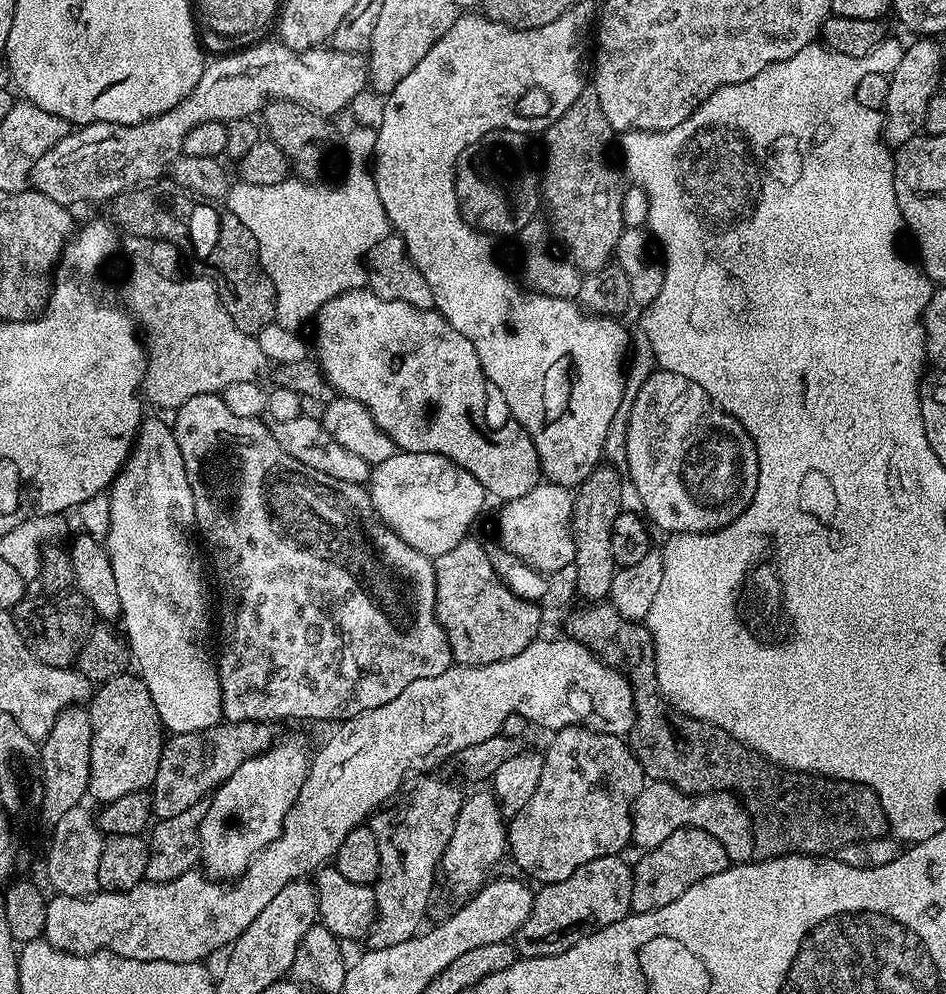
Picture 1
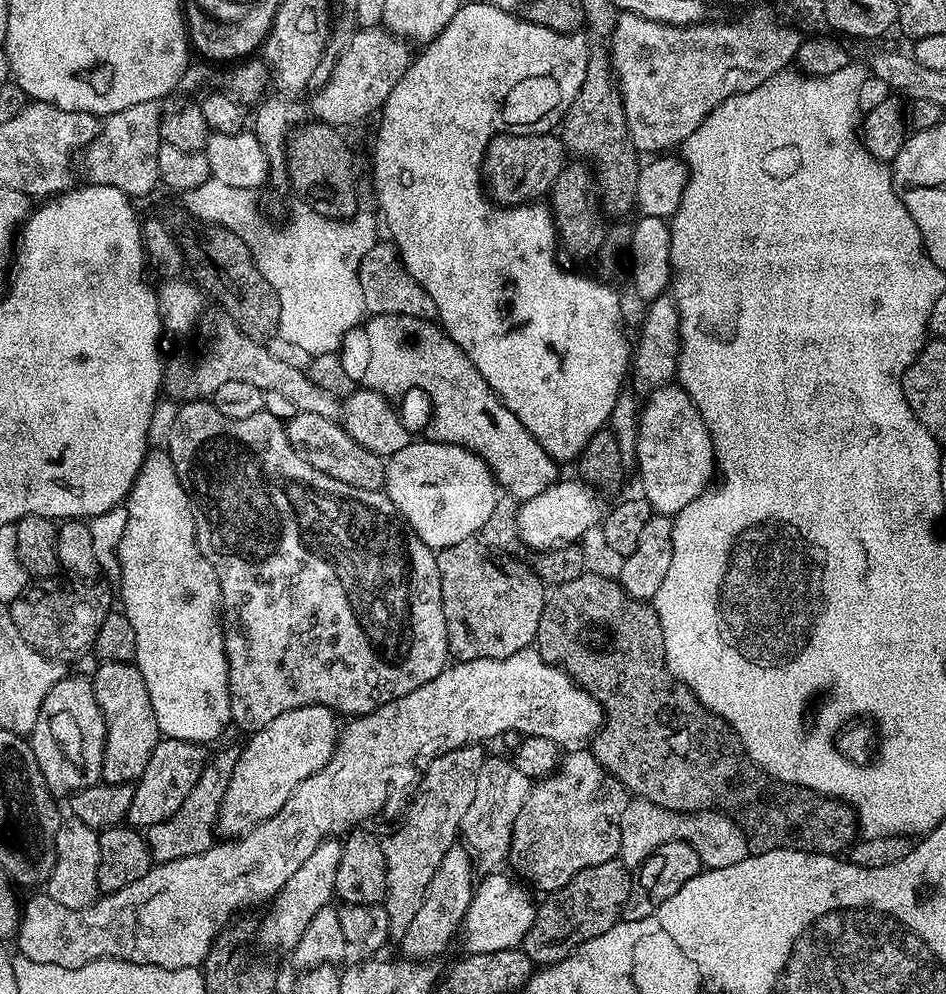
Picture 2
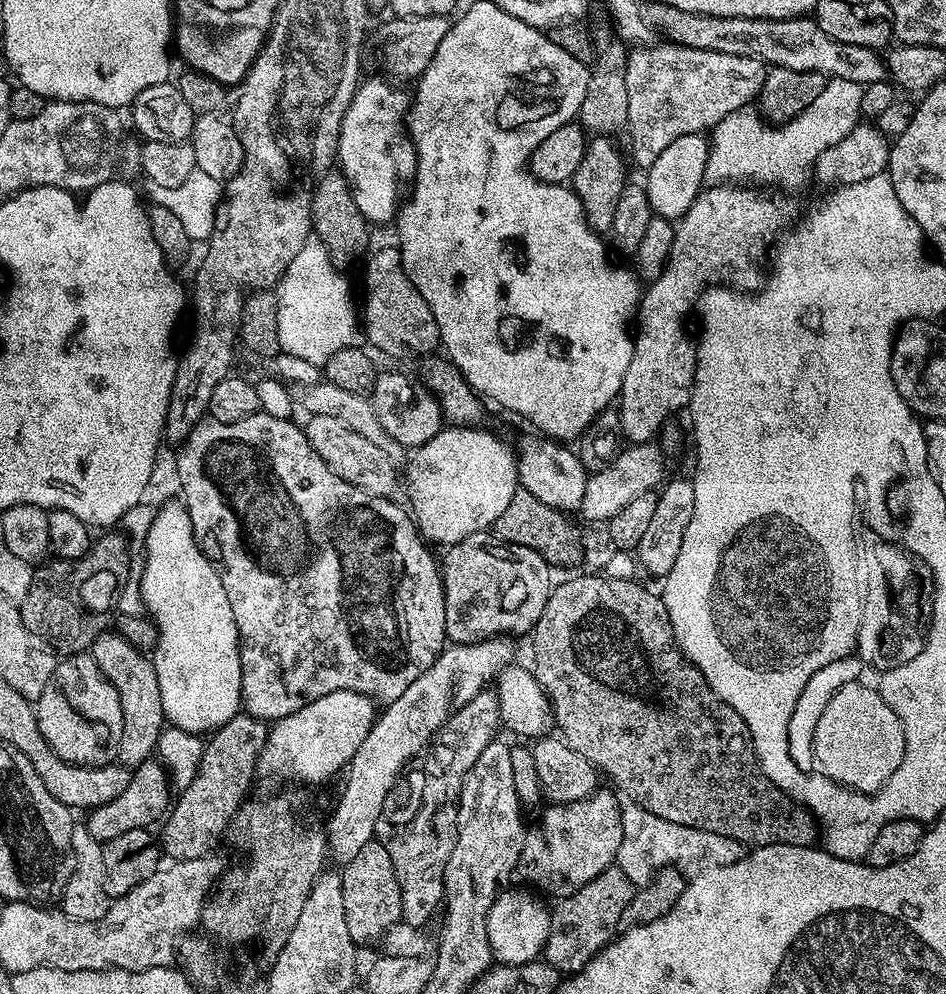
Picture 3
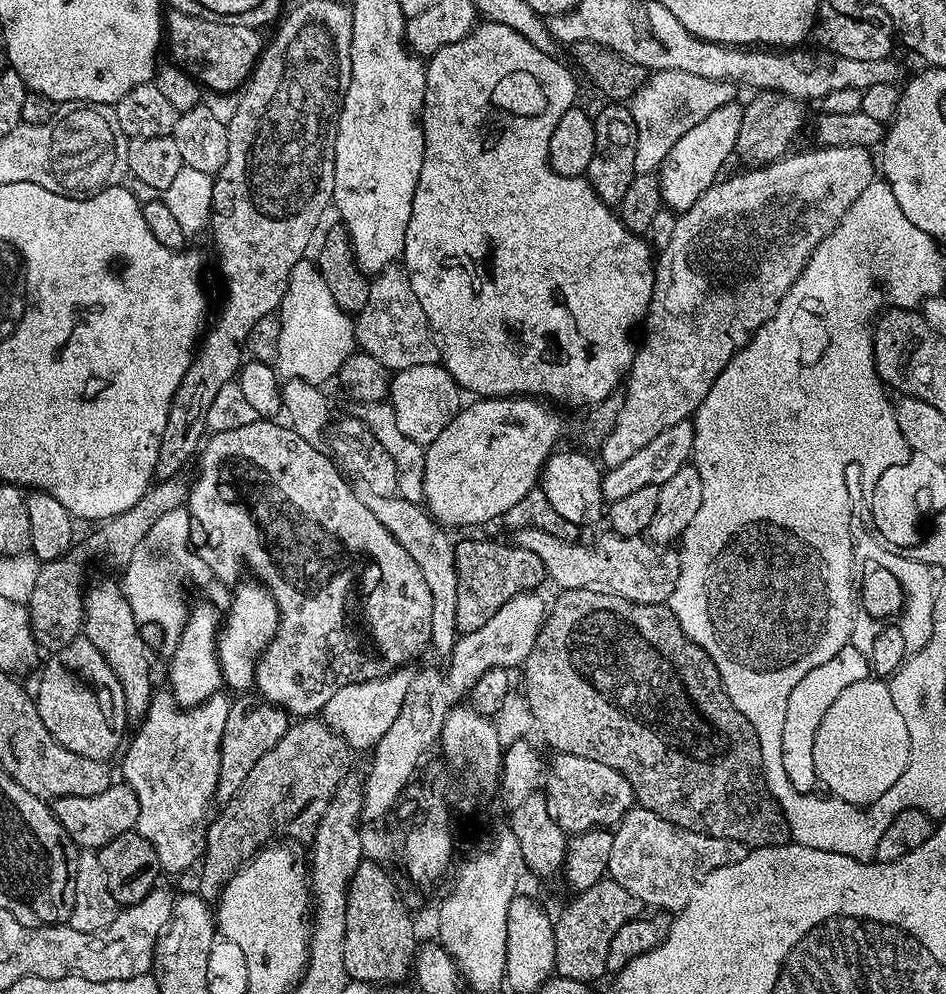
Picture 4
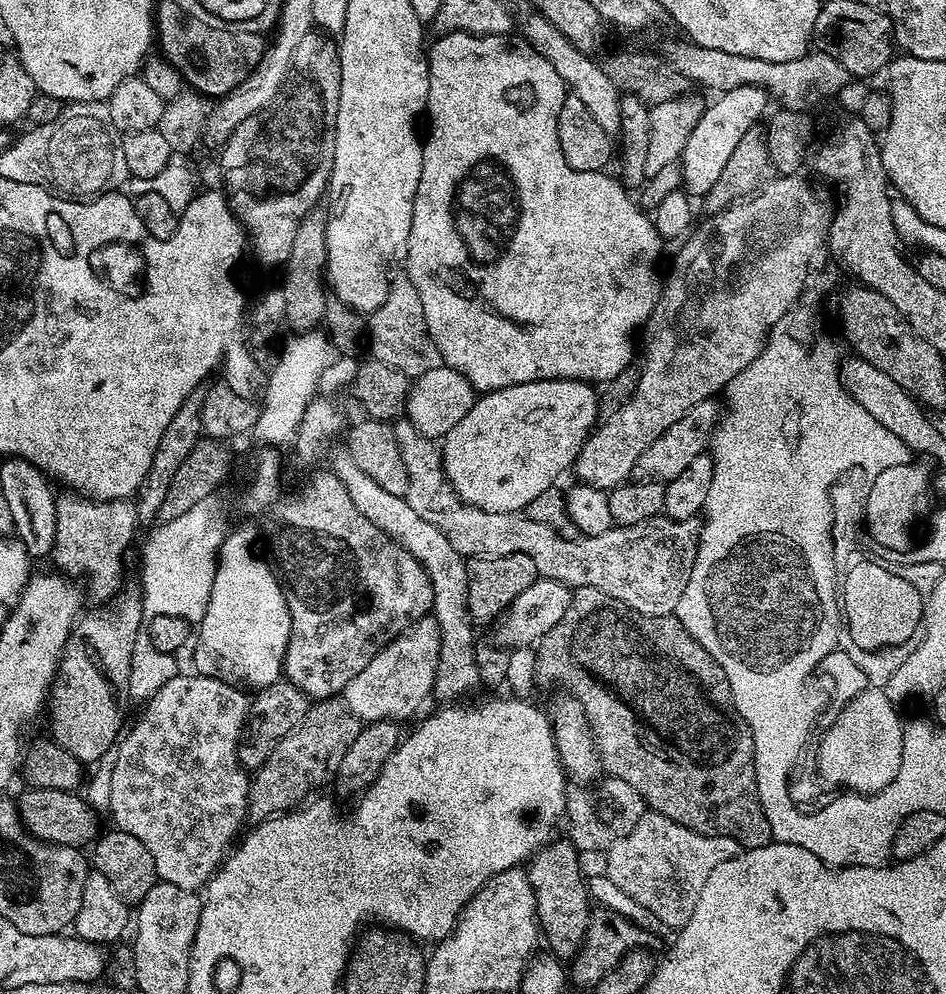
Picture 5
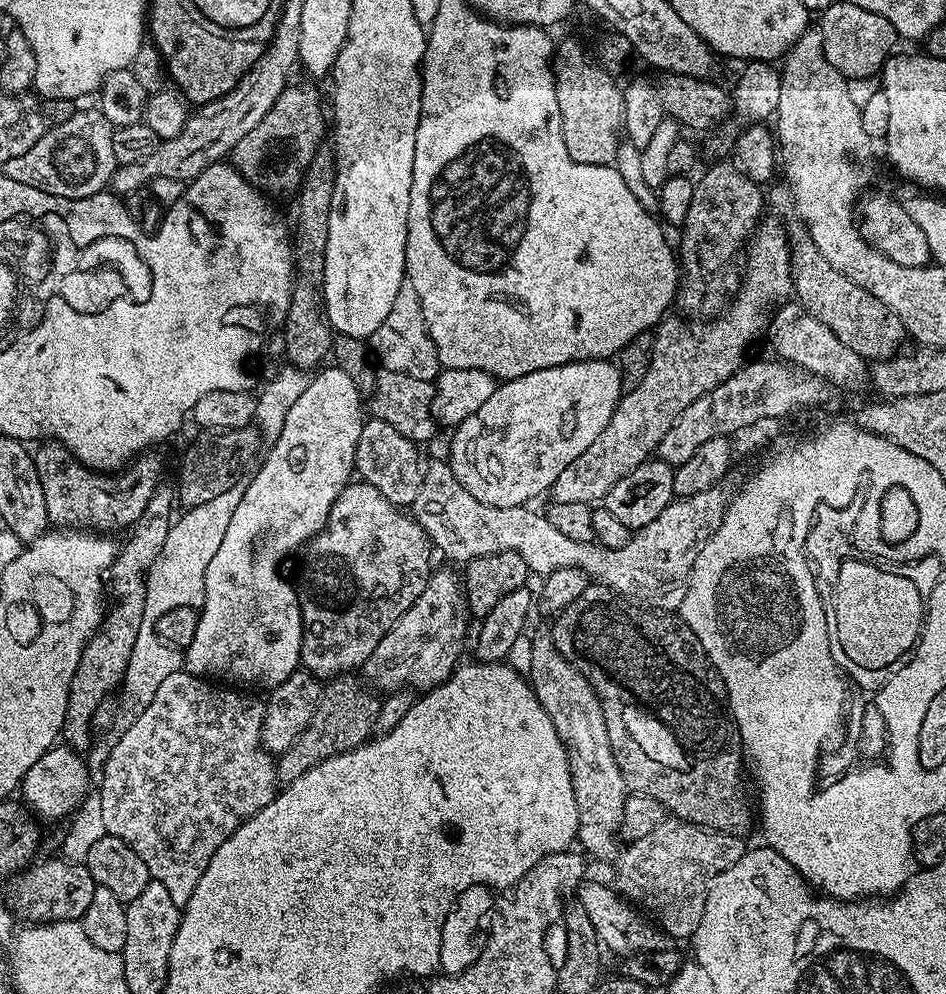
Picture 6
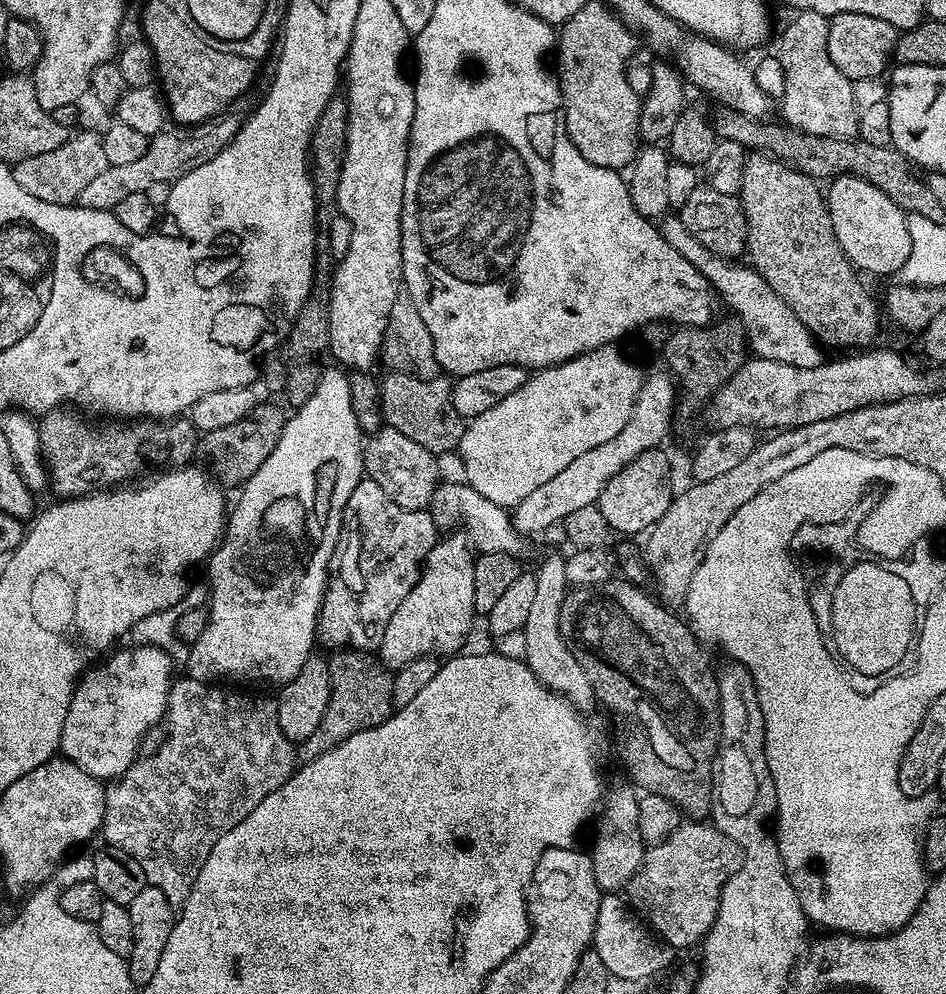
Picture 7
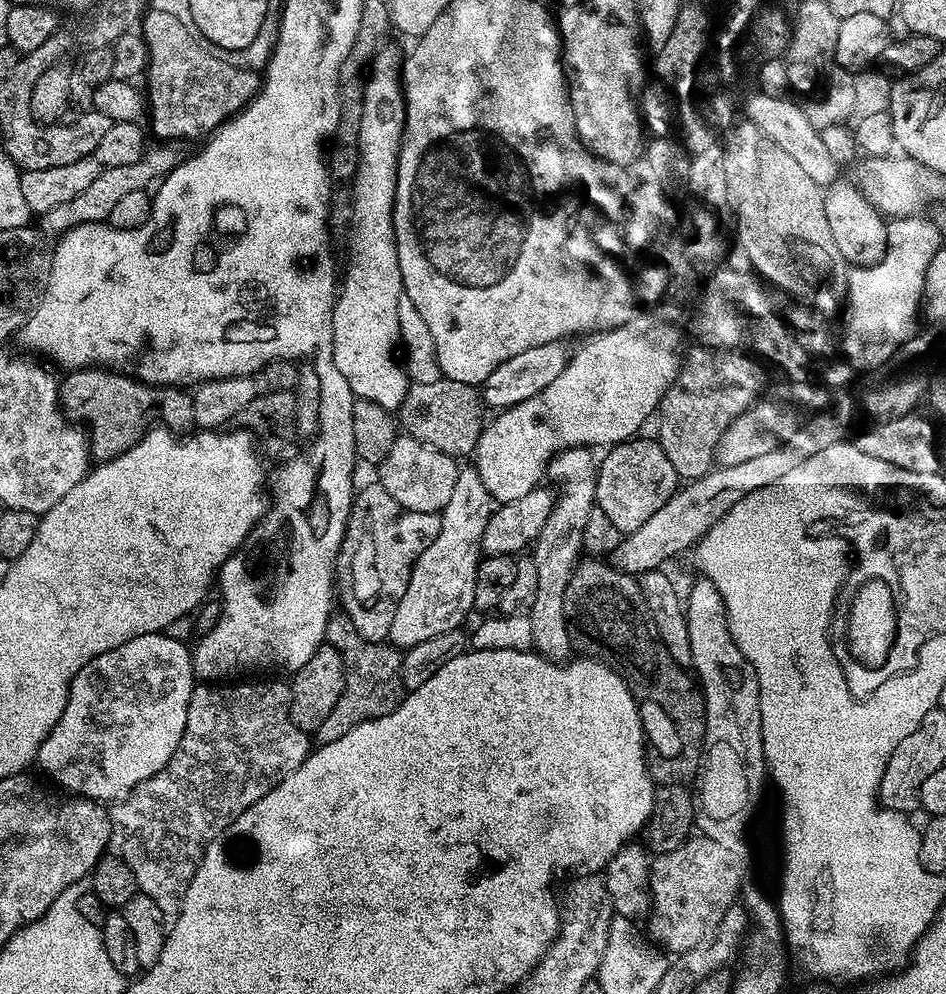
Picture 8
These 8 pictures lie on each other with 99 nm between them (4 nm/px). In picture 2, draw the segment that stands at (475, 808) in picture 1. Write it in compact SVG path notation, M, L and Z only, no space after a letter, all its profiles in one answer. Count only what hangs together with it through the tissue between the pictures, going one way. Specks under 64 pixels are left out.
M453 846L446 850L446 858L438 862L438 870L434 870L434 878L430 878L430 886L426 890L426 898L422 906L418 906L418 914L414 914L410 926L404 935L399 937L398 944L405 957L410 961L431 961L452 940L456 931L461 931L464 915L470 906L474 891L472 880L473 857L467 847Z

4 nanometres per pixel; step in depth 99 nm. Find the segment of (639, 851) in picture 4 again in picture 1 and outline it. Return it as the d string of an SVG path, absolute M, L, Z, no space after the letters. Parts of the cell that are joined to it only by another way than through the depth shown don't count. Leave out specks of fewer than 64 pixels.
M661 780L645 783L644 789L632 804L631 843L637 844L640 850L657 848L666 842L666 838L670 838L670 834L674 834L674 830L683 828L697 828L716 838L732 864L747 864L753 859L752 820L739 796L728 790L689 794Z

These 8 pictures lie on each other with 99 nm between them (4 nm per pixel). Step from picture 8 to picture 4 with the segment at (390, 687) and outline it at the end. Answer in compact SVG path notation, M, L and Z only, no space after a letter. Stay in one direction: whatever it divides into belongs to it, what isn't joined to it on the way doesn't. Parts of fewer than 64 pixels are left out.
M300 718L295 722L289 723L286 734L282 734L282 738L279 742L270 750L266 750L266 754L262 754L262 758L258 758L257 764L250 770L250 775L247 776L246 782L242 782L242 786L236 791L234 798L230 798L223 805L224 809L217 814L216 821L214 821L214 816L211 823L207 825L204 846L202 849L202 859L198 864L198 873L200 872L200 888L198 888L198 895L209 902L215 901L217 897L219 897L220 891L230 882L232 875L235 874L239 868L243 868L261 848L271 845L277 838L284 838L280 836L289 836L292 840L305 840L305 842L311 841L316 835L318 822L322 822L322 814L326 814L326 806L330 806L330 800L334 798L334 792L338 790L342 778L346 778L350 775L351 768L348 767L352 764L352 756L354 756L354 749L341 738L340 733L332 729L330 725L324 723L323 719Z

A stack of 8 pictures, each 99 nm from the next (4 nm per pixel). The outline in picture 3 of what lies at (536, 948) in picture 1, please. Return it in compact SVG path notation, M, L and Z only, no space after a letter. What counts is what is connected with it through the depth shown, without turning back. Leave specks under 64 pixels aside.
M618 867L602 870L598 878L586 882L582 890L563 897L557 908L551 909L549 936L543 948L543 959L562 974L581 972L617 935L621 927L622 910L630 906L634 886Z

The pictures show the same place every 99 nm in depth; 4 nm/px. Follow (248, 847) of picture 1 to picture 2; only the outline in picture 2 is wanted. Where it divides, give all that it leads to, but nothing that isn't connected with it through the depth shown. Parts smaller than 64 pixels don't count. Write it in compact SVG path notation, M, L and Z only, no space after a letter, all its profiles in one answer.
M311 704L302 706L298 710L286 710L286 714L278 714L278 718L274 718L274 722L266 722L266 726L262 726L262 730L251 733L247 737L248 745L240 748L240 757L234 766L230 786L226 786L226 798L222 798L218 821L219 831L221 833L224 831L223 835L228 838L243 838L251 828L258 827L262 821L278 814L278 810L282 810L286 798L290 798L290 794L294 794L297 786L306 782L306 778L310 778L318 770L322 770L322 766L332 756L338 739L336 720L338 720L337 713L333 712L331 708L321 704Z

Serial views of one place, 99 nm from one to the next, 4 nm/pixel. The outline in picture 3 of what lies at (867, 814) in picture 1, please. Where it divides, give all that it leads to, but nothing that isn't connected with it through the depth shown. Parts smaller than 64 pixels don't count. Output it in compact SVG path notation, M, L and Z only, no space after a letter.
M610 574L576 576L565 584L557 583L548 596L546 606L542 610L542 618L538 618L538 622L532 627L530 639L532 639L533 665L531 664L531 667L534 669L536 681L544 687L548 701L552 703L554 724L559 735L568 743L570 750L582 754L582 758L589 760L595 766L597 773L604 775L605 772L617 784L615 787L621 793L624 791L628 795L627 799L631 803L650 810L650 814L658 814L658 818L666 818L666 822L678 822L682 826L729 836L749 849L765 848L771 844L813 847L818 840L818 824L813 813L807 807L797 804L784 793L784 789L774 786L774 782L766 778L766 774L760 769L755 751L750 750L746 722L742 722L740 715L726 702L722 702L718 694L710 690L706 678L702 678L697 668L689 664L680 647L676 645L670 626L670 614L664 605L663 595L656 593L655 596L650 589L636 583L635 579L623 580L614 578Z

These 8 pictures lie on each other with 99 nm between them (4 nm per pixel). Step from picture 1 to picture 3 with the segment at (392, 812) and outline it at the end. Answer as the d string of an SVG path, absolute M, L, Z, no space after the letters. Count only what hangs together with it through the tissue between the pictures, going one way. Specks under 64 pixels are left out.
M495 691L479 692L470 698L470 702L456 709L448 719L447 727L439 733L438 740L444 744L431 745L432 761L424 768L424 785L420 788L420 805L416 813L392 837L383 841L386 850L390 850L390 862L394 862L398 878L403 923L423 929L424 923L443 905L444 871L456 841L456 805L460 803L464 776L478 760L478 754L493 743L492 728L499 729L501 724L500 703Z

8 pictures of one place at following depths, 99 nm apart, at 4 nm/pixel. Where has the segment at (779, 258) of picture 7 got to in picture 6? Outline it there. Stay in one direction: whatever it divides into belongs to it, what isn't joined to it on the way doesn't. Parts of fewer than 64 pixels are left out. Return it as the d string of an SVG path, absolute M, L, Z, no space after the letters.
M800 230L797 236L791 237L790 251L795 299L814 318L828 326L835 338L850 346L867 362L889 360L901 351L900 343L906 340L906 333L898 315L837 270L822 249L809 238L807 231Z

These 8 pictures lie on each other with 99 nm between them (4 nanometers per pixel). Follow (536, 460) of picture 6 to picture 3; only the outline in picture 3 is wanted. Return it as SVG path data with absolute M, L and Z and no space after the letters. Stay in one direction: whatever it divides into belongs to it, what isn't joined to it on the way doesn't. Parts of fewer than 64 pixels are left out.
M444 426L430 442L415 449L407 457L408 500L412 503L410 515L416 521L425 541L433 545L447 546L456 544L475 532L489 531L495 525L498 514L506 510L510 498L514 498L518 487L516 474L517 453L504 440L499 440L492 432L481 426Z

